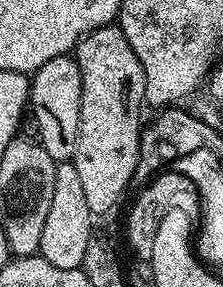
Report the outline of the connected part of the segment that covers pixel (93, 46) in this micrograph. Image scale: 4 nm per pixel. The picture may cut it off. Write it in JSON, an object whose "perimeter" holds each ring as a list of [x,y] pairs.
{"perimeter":[[[105,24],[94,32],[87,33],[76,46],[75,59],[81,75],[81,105],[79,106],[79,138],[75,142],[75,150],[71,154],[71,162],[83,185],[83,194],[87,198],[87,206],[94,217],[101,218],[121,200],[124,192],[130,191],[129,183],[135,174],[135,166],[139,158],[139,142],[141,141],[141,108],[145,104],[145,75],[139,58],[135,58],[135,50],[131,50],[131,42],[116,24]]]}

